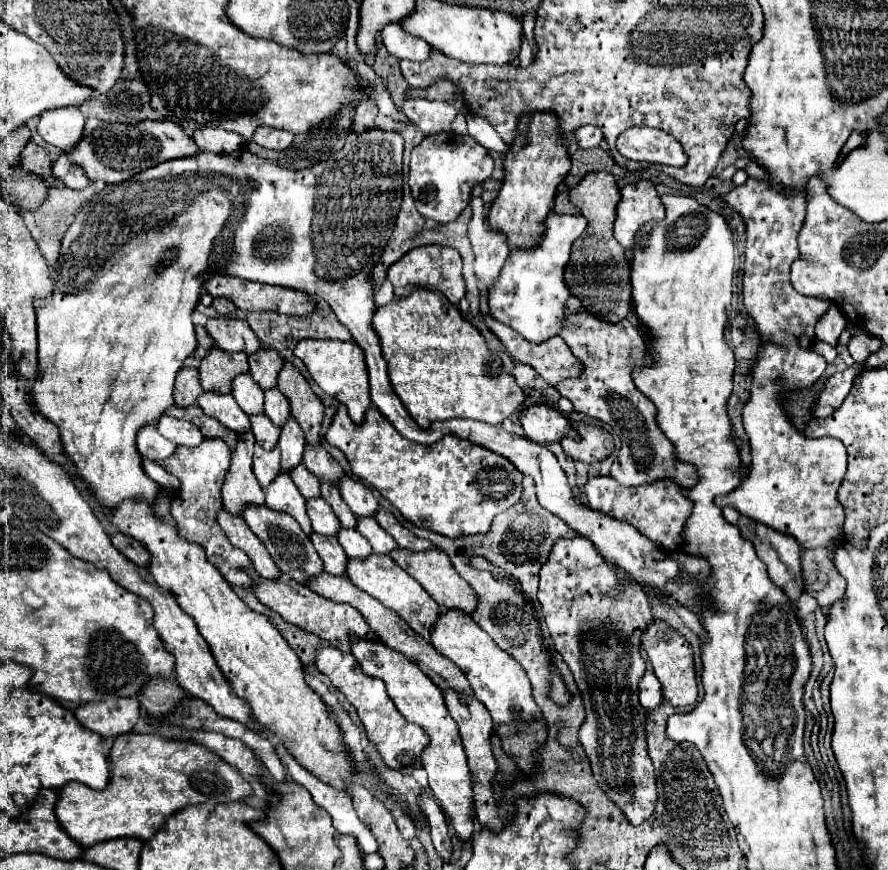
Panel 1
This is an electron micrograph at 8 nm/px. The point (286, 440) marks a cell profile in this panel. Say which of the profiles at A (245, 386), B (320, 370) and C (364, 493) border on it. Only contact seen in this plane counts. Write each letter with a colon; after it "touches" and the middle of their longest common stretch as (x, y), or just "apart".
A: apart
B: apart
C: apart

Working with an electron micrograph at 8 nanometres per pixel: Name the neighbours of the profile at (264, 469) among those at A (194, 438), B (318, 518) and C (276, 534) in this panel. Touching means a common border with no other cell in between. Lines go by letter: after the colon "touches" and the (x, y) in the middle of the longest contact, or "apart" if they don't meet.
A: apart
B: apart
C: apart

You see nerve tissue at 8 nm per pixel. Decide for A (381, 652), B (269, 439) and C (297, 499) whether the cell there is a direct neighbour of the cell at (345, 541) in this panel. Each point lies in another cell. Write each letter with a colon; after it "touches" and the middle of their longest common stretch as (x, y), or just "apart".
A: apart
B: apart
C: apart

